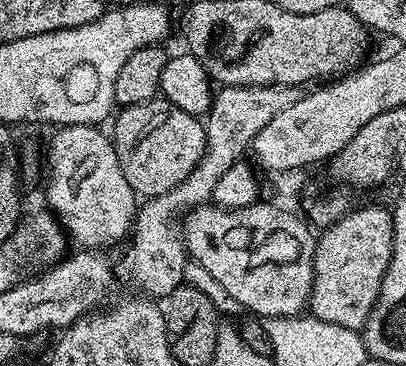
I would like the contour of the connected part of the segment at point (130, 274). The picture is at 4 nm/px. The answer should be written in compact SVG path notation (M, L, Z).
M261 84L260 86L219 87L204 120L206 152L180 186L159 196L149 197L134 217L133 229L121 249L118 276L126 284L139 288L146 298L164 298L184 282L184 266L188 259L184 235L184 217L200 204L213 197L216 182L228 171L228 166L239 163L251 151L256 134L292 102L304 95L301 87L292 84Z

